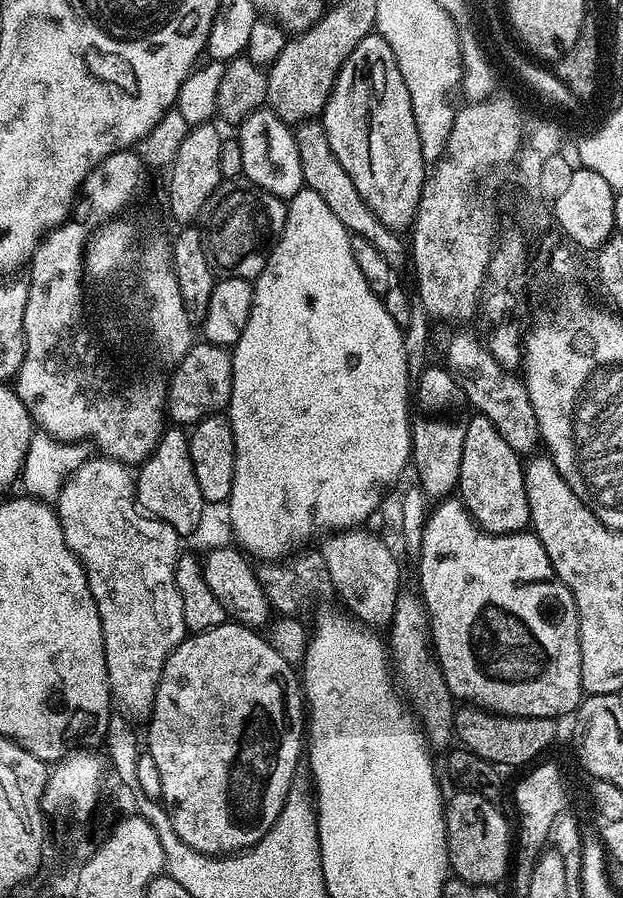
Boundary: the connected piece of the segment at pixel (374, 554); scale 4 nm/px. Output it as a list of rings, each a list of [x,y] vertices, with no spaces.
[[[340,530],[322,545],[325,563],[335,589],[345,592],[348,608],[357,621],[368,626],[387,625],[395,612],[396,600],[402,593],[400,564],[384,540],[364,530]]]

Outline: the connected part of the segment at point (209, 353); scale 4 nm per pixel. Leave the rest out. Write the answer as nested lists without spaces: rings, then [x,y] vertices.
[[[209,342],[193,343],[192,349],[179,357],[172,381],[167,381],[168,403],[166,412],[177,425],[188,426],[203,420],[206,414],[216,414],[227,409],[232,393],[232,353],[227,347]]]

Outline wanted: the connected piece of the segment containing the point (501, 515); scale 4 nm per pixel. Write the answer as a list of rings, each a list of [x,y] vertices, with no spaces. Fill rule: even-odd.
[[[472,414],[468,418],[458,496],[468,513],[487,532],[517,532],[529,527],[530,506],[521,453],[512,449],[498,426],[481,414]]]

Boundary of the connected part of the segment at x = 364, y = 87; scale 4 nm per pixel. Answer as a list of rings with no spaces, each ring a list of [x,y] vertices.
[[[373,34],[354,46],[350,58],[340,67],[322,123],[326,138],[330,138],[330,150],[334,150],[342,170],[358,186],[358,194],[362,194],[372,213],[387,228],[407,229],[416,218],[426,179],[426,161],[414,122],[410,90],[402,82],[402,70],[398,70],[386,38]]]

